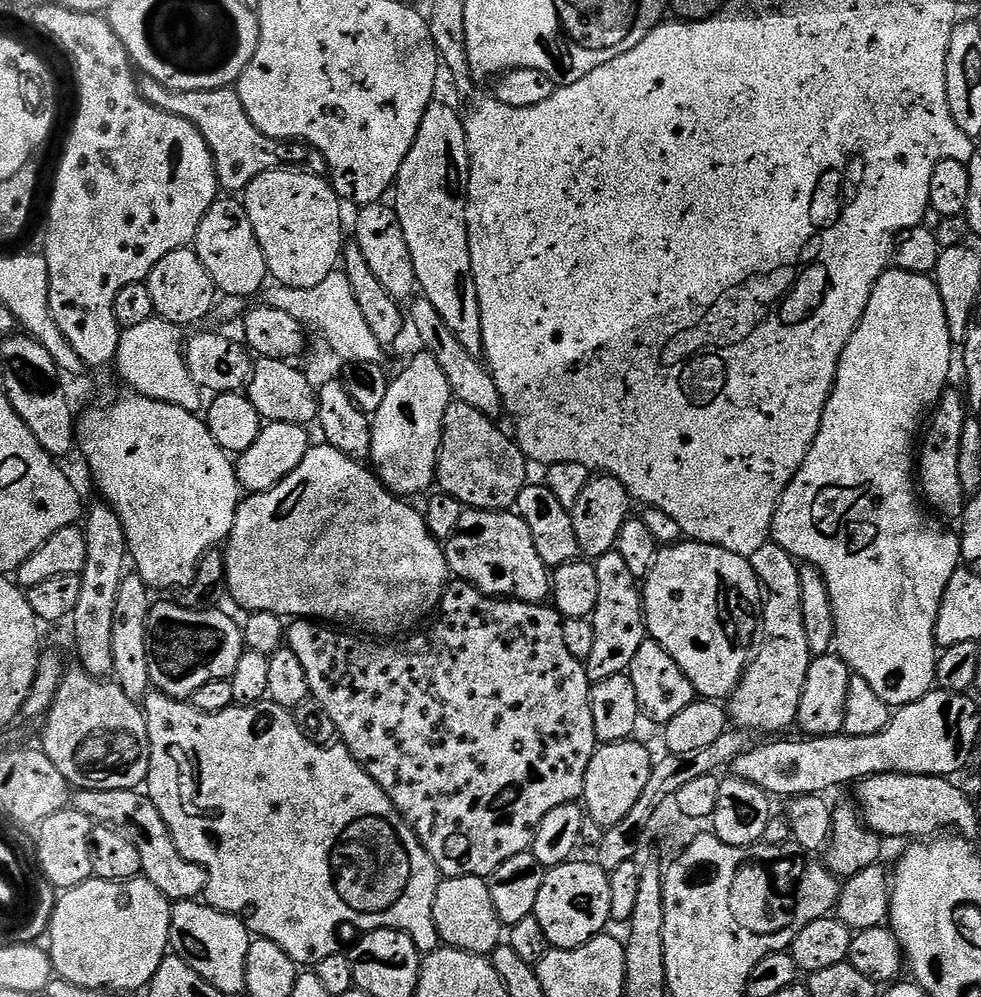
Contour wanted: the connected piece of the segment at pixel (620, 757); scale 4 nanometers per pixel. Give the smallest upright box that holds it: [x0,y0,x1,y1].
[582,738,654,830]

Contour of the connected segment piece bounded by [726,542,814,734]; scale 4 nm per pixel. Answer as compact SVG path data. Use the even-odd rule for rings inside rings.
M771 542L760 547L750 559L766 597L762 604L762 632L769 636L769 640L761 646L760 653L758 648L751 657L740 685L727 701L726 711L737 729L749 734L780 734L783 728L796 724L802 686L806 686L806 670L814 659L806 642L806 626L802 624L800 570L795 556Z

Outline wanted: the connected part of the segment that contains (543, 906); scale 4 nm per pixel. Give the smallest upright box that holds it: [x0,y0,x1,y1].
[534,859,610,948]

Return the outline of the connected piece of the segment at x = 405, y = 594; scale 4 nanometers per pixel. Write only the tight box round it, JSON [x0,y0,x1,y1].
[223,442,450,638]

